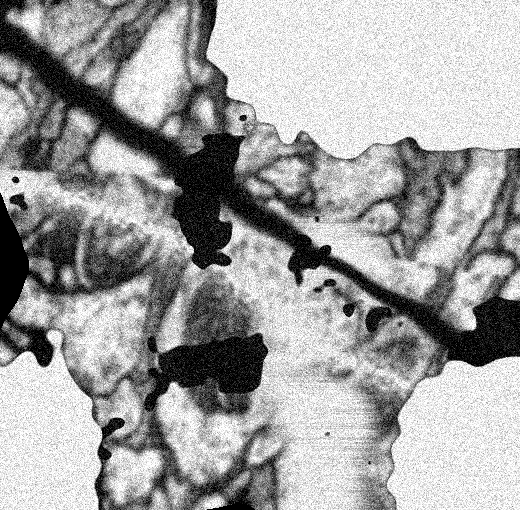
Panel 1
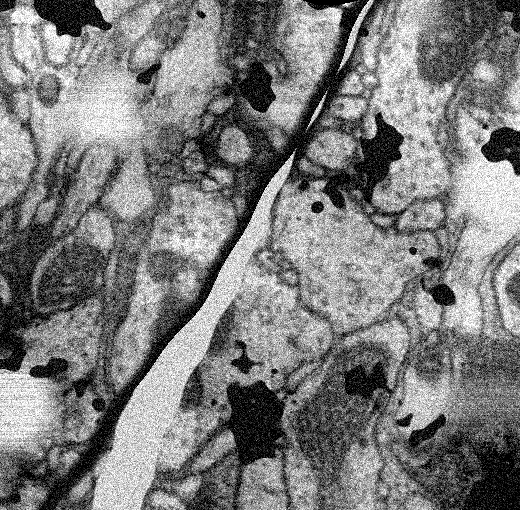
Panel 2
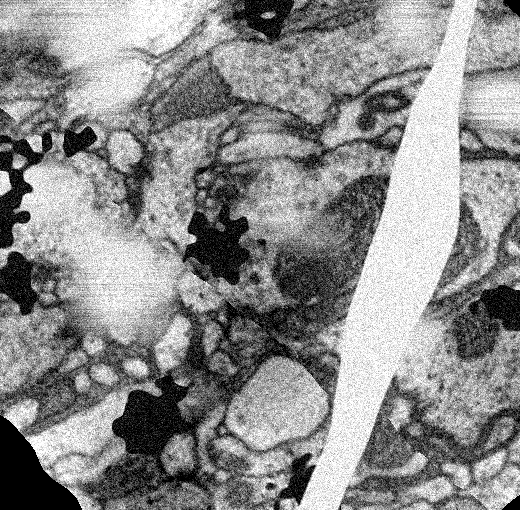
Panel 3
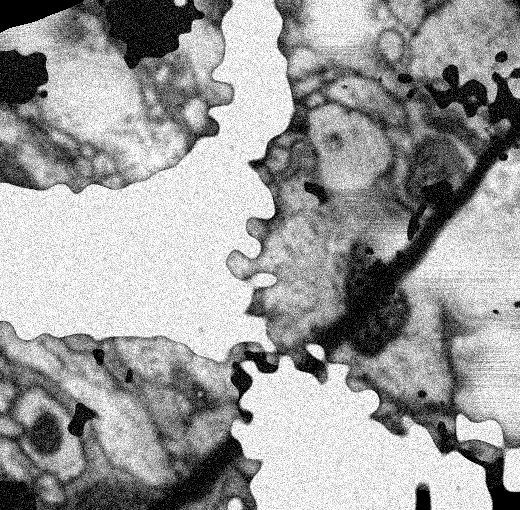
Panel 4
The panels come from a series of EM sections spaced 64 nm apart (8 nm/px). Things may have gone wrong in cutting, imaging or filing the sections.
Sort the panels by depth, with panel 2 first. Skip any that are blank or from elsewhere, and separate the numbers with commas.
2, 1, 4, 3

